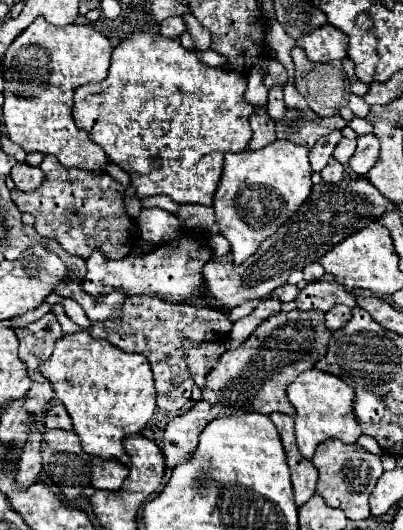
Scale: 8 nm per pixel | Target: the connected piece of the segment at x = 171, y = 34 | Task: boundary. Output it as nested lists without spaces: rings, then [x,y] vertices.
[[[172,16],[170,20],[160,22],[160,34],[166,38],[178,38],[184,30],[186,30],[186,26],[180,16]]]

